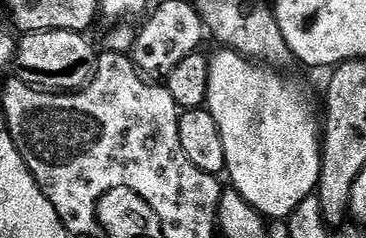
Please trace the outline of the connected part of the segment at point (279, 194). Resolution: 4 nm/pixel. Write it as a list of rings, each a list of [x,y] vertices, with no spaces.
[[[224,48],[218,49],[217,55],[212,55],[209,58],[209,79],[207,80],[207,108],[211,112],[211,116],[215,116],[215,124],[219,124],[219,136],[223,136],[223,156],[225,157],[225,174],[227,178],[230,178],[232,189],[237,190],[243,196],[243,200],[245,202],[250,202],[258,212],[261,213],[266,219],[272,220],[272,218],[281,218],[281,220],[288,219],[290,214],[295,212],[295,208],[299,208],[299,204],[303,204],[303,200],[307,200],[308,198],[314,197],[315,191],[317,189],[317,181],[319,180],[319,172],[321,171],[321,136],[323,133],[322,123],[319,121],[319,114],[313,111],[313,106],[311,103],[305,99],[305,94],[300,90],[297,86],[292,86],[291,83],[288,82],[287,79],[284,78],[284,73],[278,72],[276,69],[270,68],[265,64],[258,64],[254,59],[244,58],[243,55],[235,53],[233,50],[227,50]]]

